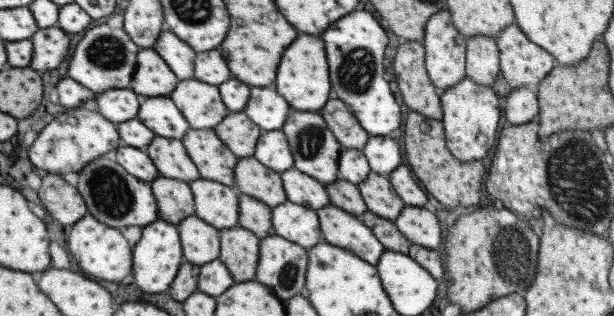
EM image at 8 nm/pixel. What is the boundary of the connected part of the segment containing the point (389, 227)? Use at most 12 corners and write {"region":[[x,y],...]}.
{"region":[[366,211],[360,221],[384,249],[407,254],[411,243],[393,220]]}

